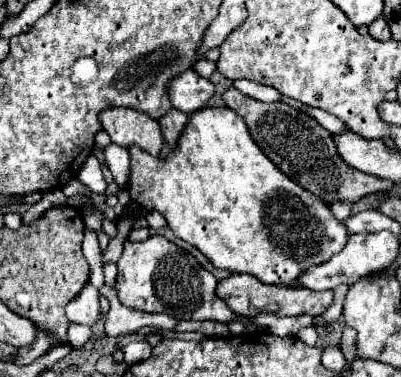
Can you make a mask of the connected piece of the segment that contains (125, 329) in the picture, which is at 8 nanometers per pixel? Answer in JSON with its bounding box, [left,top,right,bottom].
[99,284,176,337]

